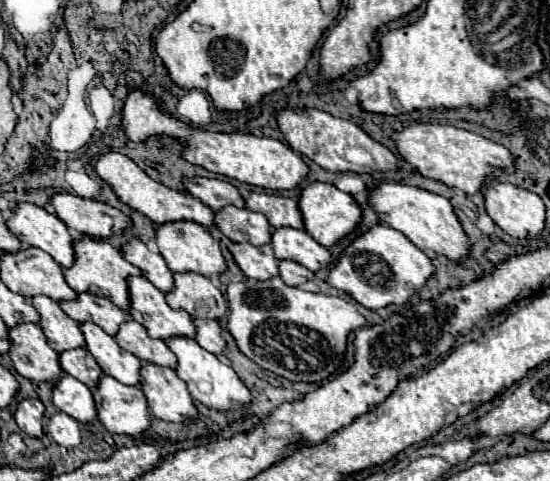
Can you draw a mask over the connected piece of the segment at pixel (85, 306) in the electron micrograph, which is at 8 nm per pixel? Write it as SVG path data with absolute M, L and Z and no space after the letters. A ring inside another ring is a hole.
M78 294L74 302L60 302L60 308L76 322L94 322L106 334L116 336L120 324L126 320L124 312L114 306L108 298L92 296L92 294Z

